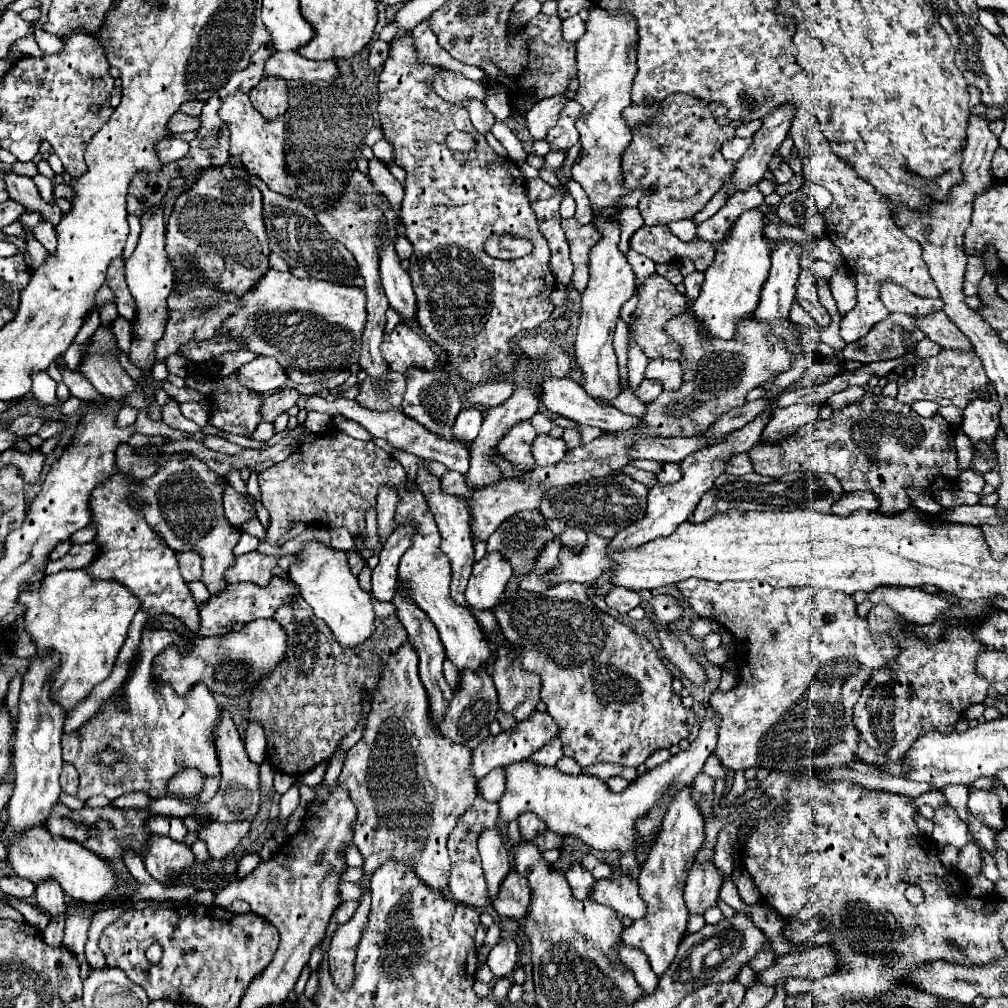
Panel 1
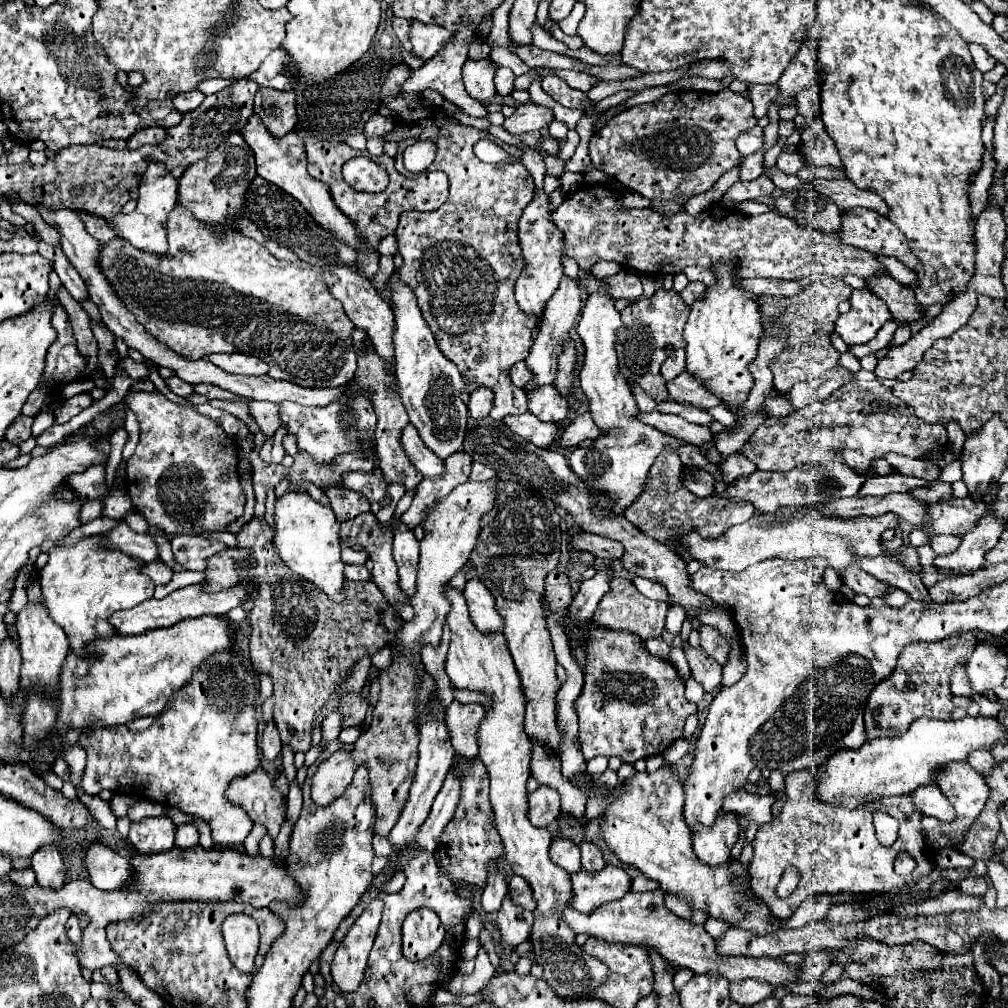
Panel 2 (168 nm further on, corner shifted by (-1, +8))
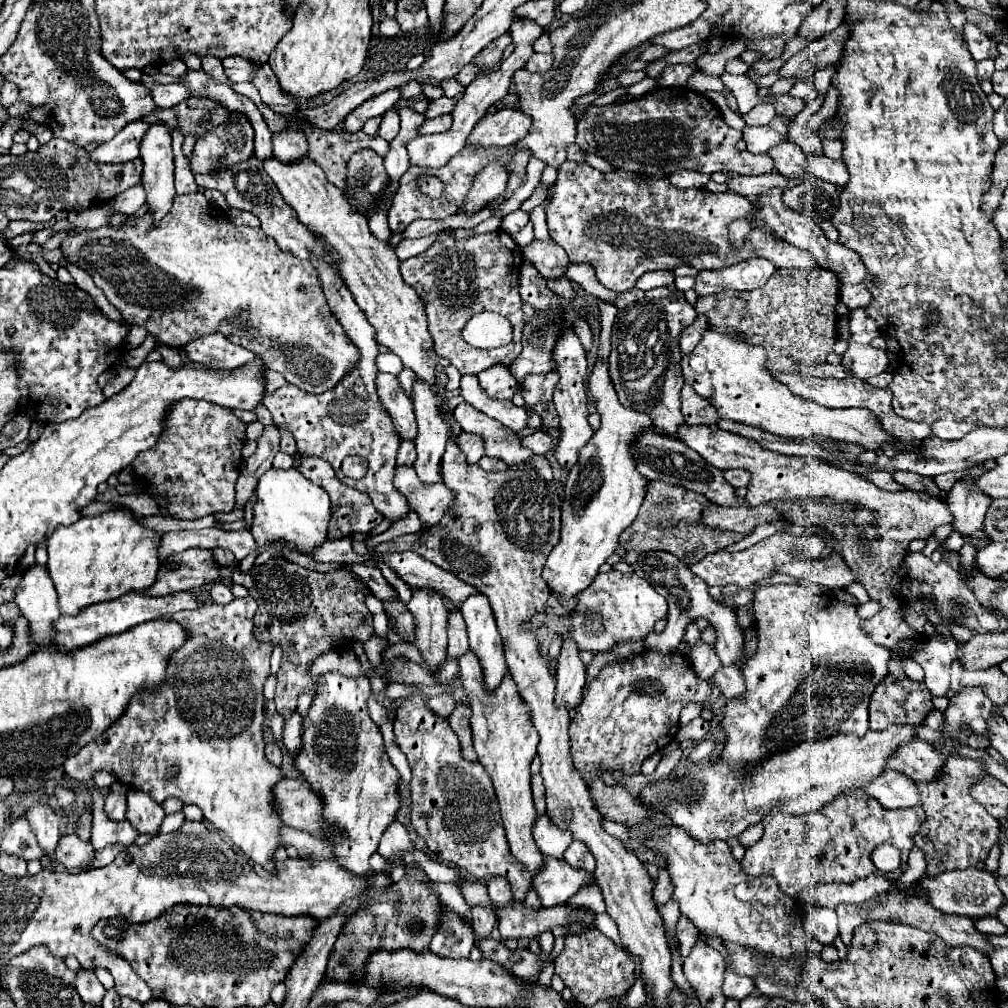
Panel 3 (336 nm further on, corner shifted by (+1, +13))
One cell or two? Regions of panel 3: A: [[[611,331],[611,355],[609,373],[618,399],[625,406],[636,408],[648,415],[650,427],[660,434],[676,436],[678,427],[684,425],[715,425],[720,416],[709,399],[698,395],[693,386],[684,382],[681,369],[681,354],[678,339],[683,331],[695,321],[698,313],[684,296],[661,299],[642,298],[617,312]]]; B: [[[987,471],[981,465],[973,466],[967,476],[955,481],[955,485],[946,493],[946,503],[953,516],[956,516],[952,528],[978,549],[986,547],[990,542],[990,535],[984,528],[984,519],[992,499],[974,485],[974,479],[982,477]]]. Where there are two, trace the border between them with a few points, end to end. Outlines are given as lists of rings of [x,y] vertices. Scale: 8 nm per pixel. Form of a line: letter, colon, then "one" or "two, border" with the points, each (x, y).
A: two, border (684, 382), (680, 389), (679, 409), (686, 421)
B: one

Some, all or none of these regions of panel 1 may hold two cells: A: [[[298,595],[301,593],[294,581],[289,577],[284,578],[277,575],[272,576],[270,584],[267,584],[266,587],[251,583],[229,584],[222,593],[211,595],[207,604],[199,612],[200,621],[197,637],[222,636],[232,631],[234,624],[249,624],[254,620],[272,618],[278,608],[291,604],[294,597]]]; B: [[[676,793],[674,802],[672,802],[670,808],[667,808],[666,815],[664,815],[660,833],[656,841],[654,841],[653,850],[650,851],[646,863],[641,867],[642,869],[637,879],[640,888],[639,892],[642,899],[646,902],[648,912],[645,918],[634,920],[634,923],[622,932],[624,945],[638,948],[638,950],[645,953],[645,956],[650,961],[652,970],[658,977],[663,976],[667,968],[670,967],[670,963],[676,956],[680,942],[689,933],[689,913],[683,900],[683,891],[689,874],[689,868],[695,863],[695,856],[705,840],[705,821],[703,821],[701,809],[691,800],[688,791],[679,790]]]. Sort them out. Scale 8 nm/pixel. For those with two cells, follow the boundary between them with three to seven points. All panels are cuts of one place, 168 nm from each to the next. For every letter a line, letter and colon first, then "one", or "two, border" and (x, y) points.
A: one
B: one

